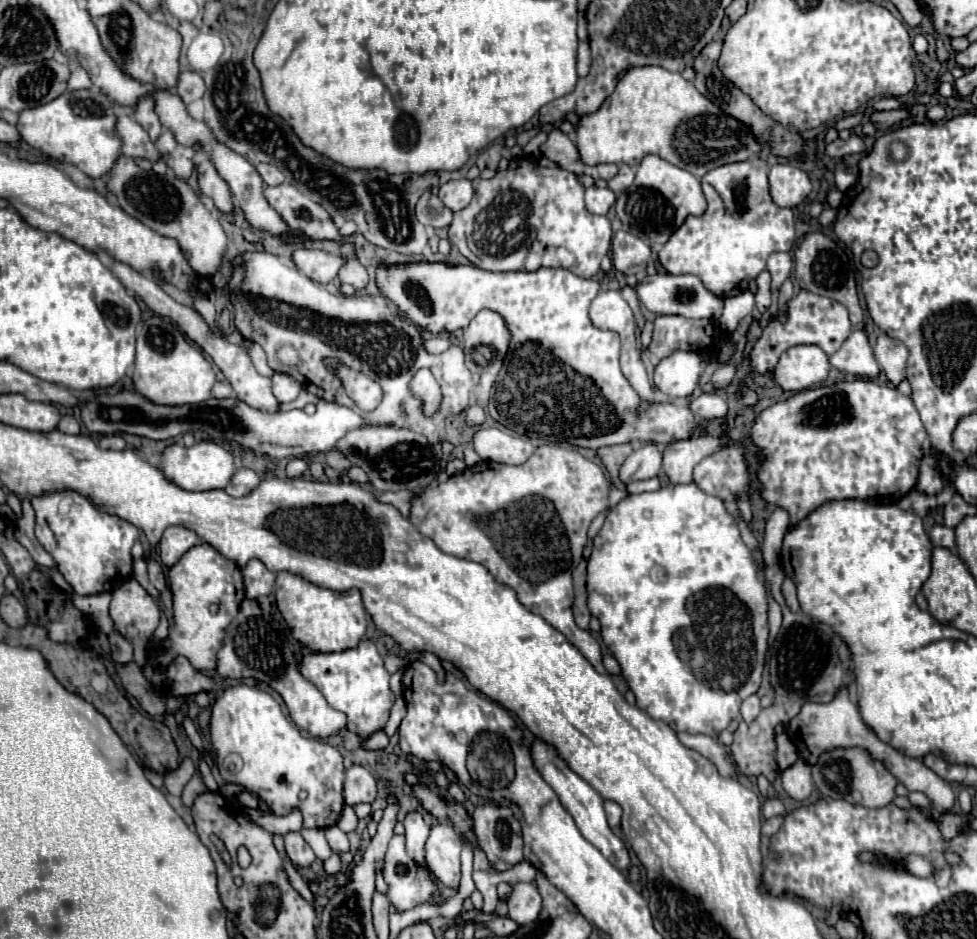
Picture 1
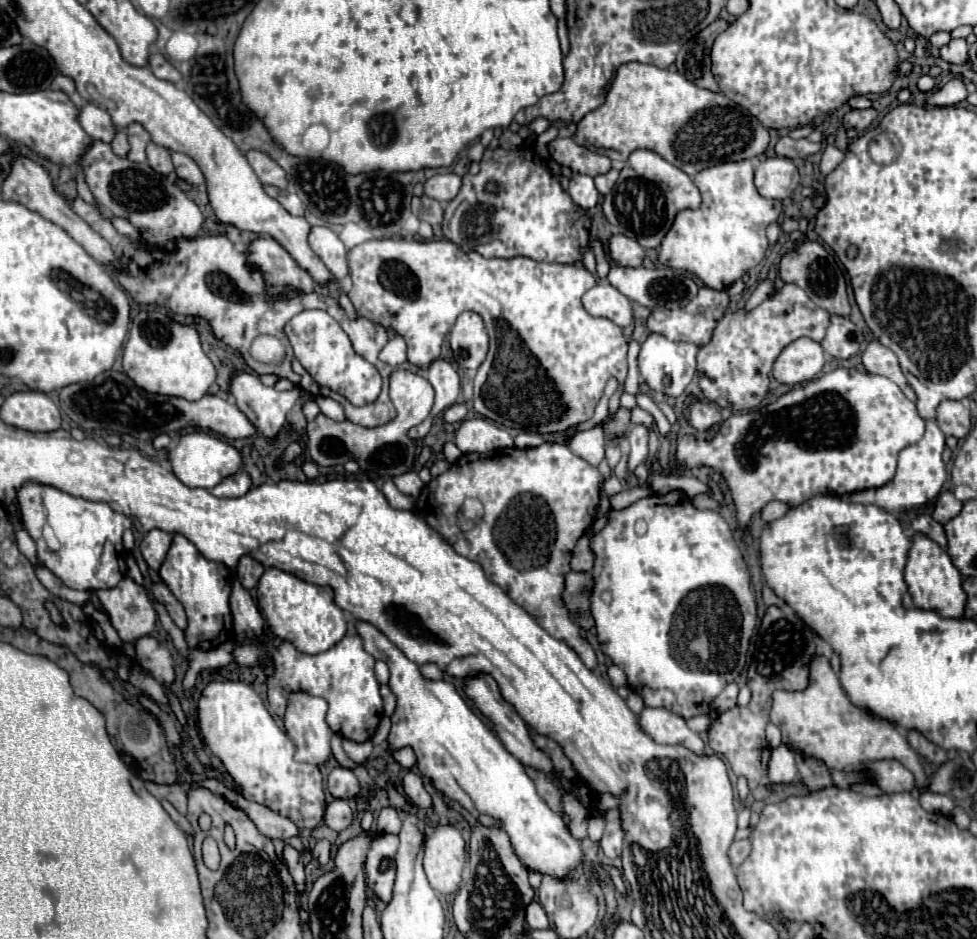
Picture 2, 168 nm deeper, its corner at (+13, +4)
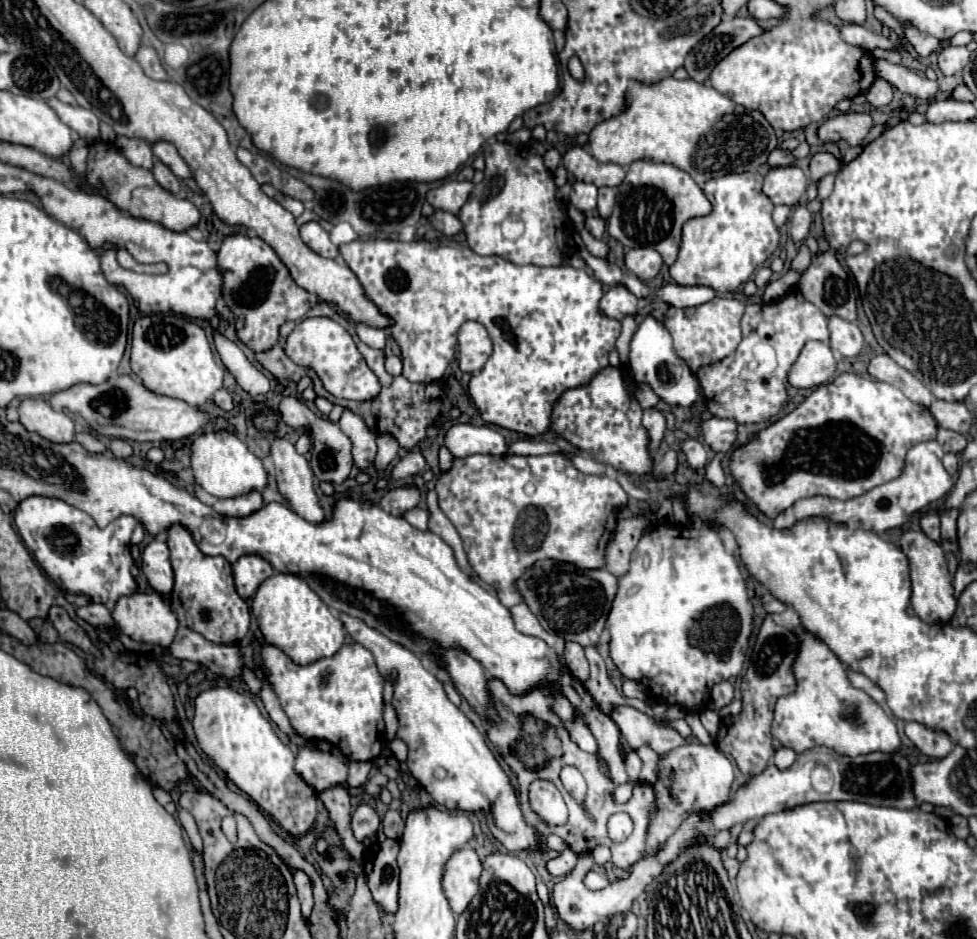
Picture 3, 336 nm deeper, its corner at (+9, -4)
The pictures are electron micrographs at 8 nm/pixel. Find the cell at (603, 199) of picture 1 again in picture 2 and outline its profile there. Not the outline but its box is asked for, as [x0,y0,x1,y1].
[567,175,599,209]

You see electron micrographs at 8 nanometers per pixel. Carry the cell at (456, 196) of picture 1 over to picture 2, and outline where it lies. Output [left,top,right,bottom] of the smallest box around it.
[425,173,461,203]

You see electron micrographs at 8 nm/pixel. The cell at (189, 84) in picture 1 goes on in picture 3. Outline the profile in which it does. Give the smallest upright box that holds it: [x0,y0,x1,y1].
[135,47,169,81]

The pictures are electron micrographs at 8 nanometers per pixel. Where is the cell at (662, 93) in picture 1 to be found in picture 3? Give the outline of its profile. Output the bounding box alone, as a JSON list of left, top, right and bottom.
[589,77,777,185]

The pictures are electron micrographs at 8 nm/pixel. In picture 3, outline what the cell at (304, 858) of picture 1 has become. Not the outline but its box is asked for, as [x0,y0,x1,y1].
[295,871,313,919]

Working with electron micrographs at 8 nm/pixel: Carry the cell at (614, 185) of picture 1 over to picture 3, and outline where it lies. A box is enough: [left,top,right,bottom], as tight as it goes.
[597,187,615,219]

